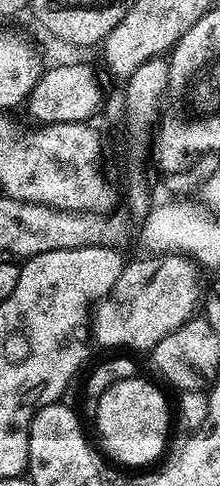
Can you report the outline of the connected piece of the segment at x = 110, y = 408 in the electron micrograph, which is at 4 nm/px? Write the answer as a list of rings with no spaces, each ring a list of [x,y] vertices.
[[[135,377],[118,381],[100,395],[97,403],[94,424],[108,459],[124,467],[144,467],[163,453],[168,443],[168,399],[150,380]]]

